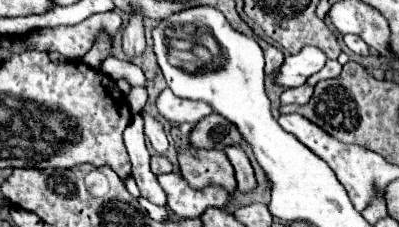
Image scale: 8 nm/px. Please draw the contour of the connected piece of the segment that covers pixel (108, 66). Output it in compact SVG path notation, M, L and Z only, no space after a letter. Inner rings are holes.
M108 56L108 62L102 62L100 70L104 70L108 76L114 76L114 80L126 78L132 86L144 86L146 88L146 82L148 82L144 72L136 64L118 60L116 56Z

